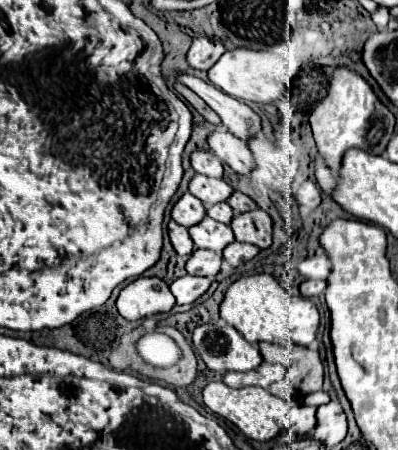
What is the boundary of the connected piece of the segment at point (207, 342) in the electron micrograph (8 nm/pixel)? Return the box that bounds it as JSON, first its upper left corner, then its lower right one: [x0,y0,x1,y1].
[193,323,263,371]

